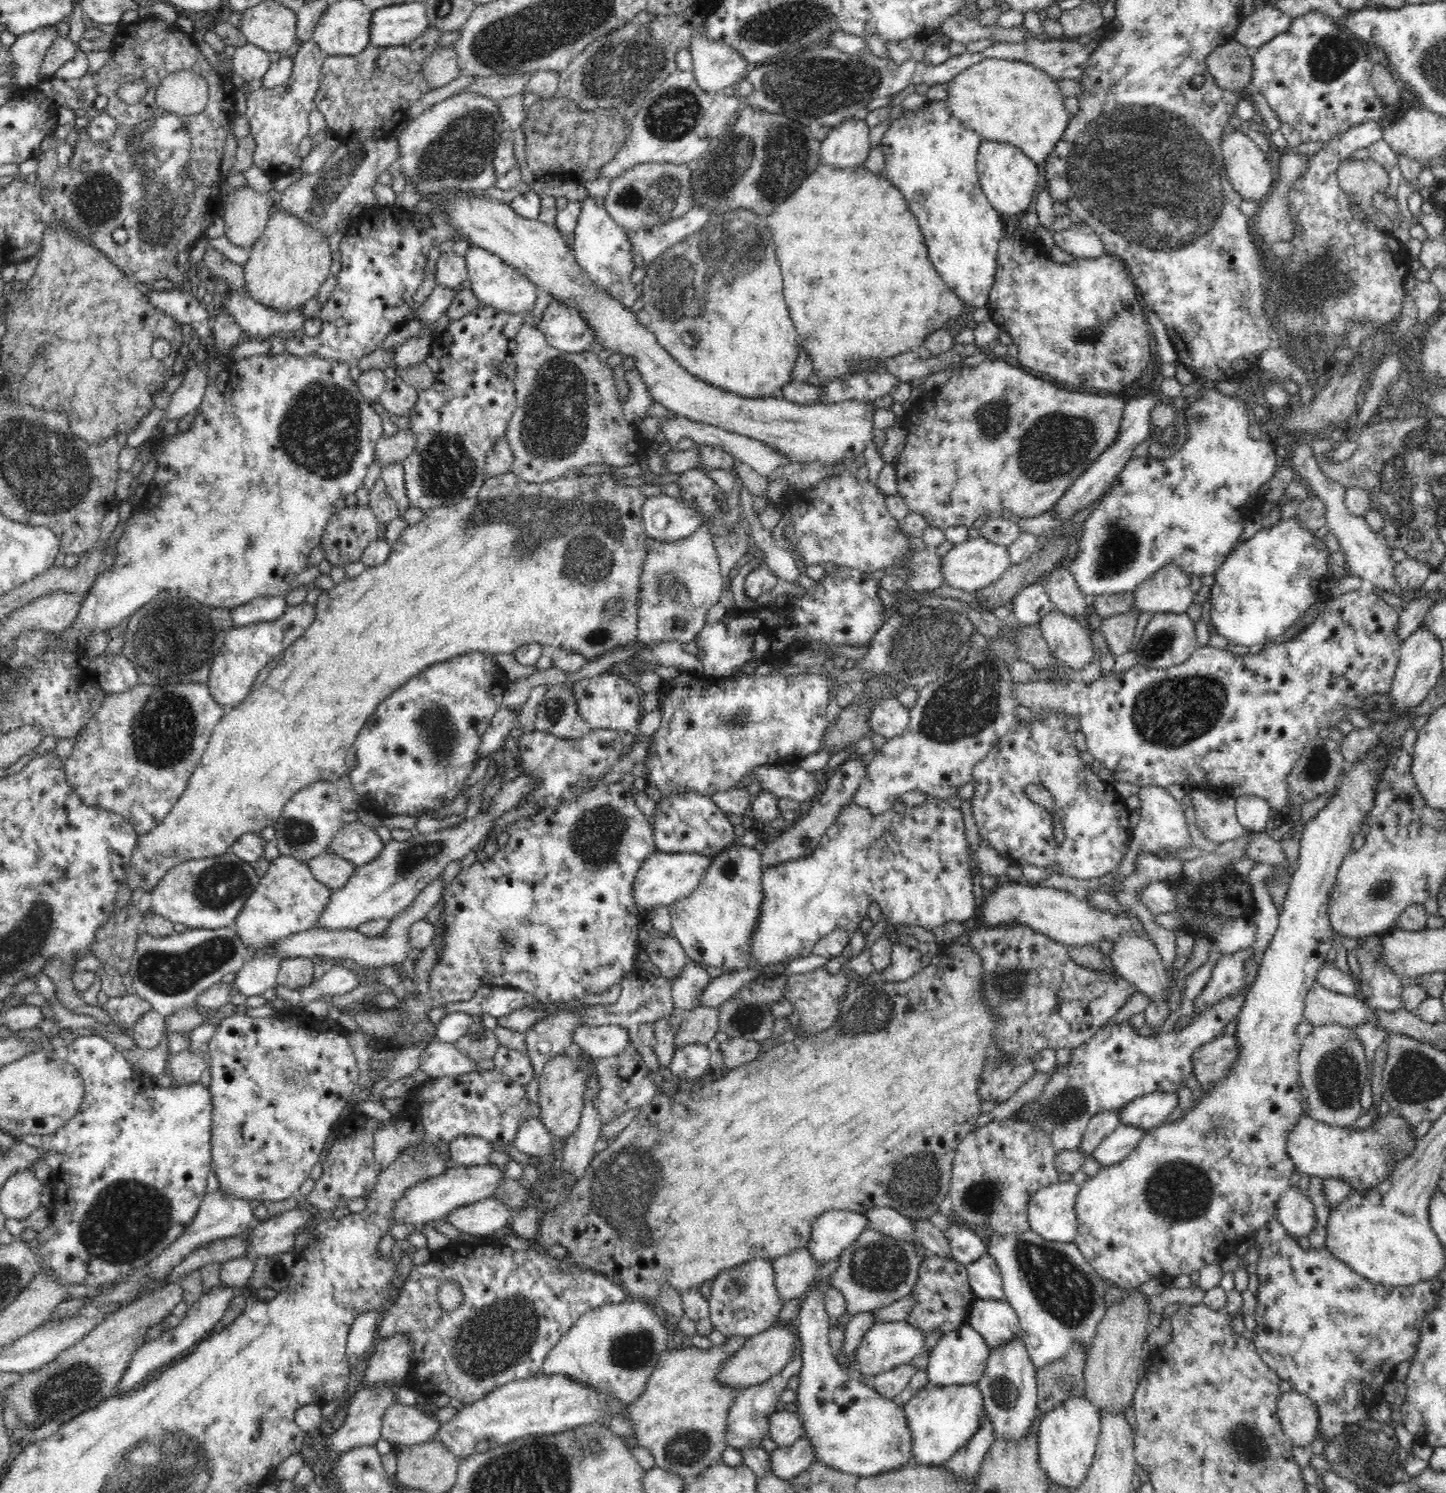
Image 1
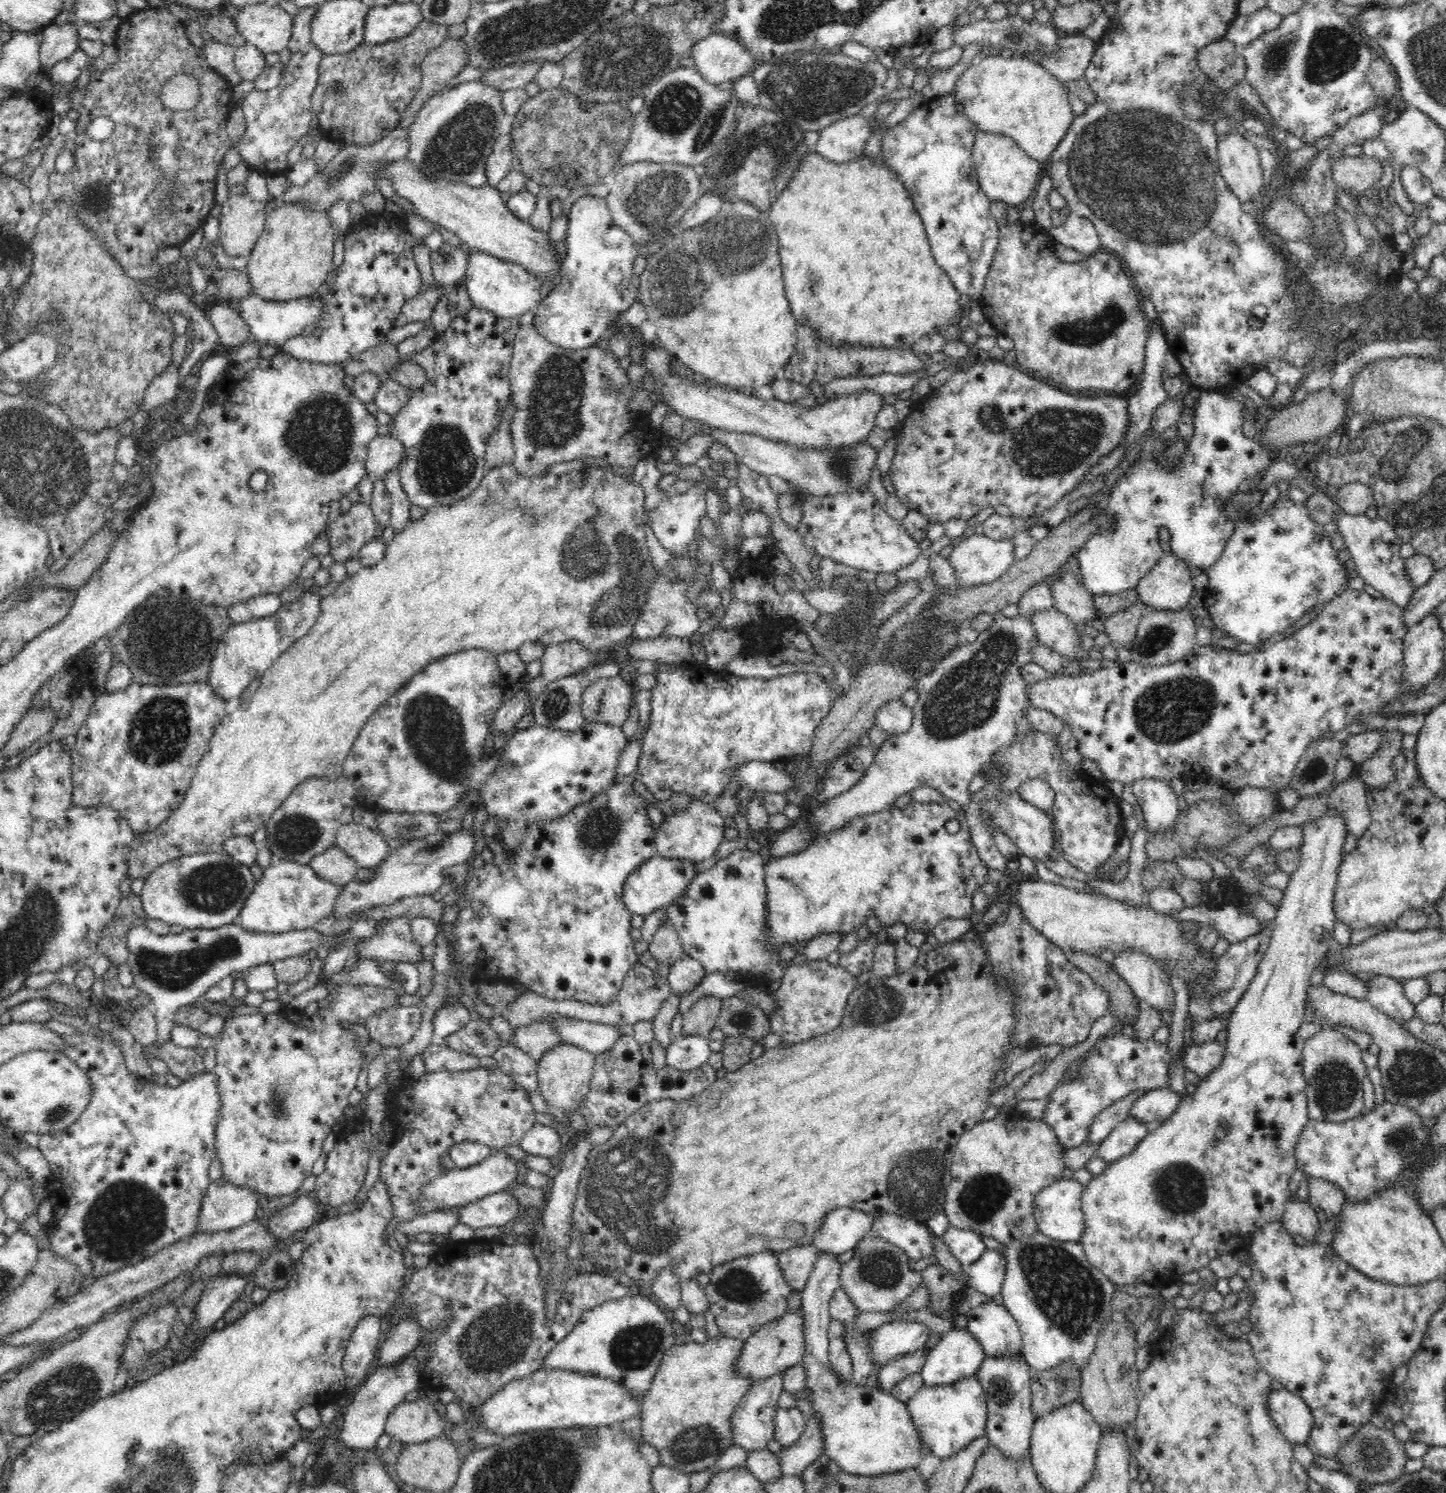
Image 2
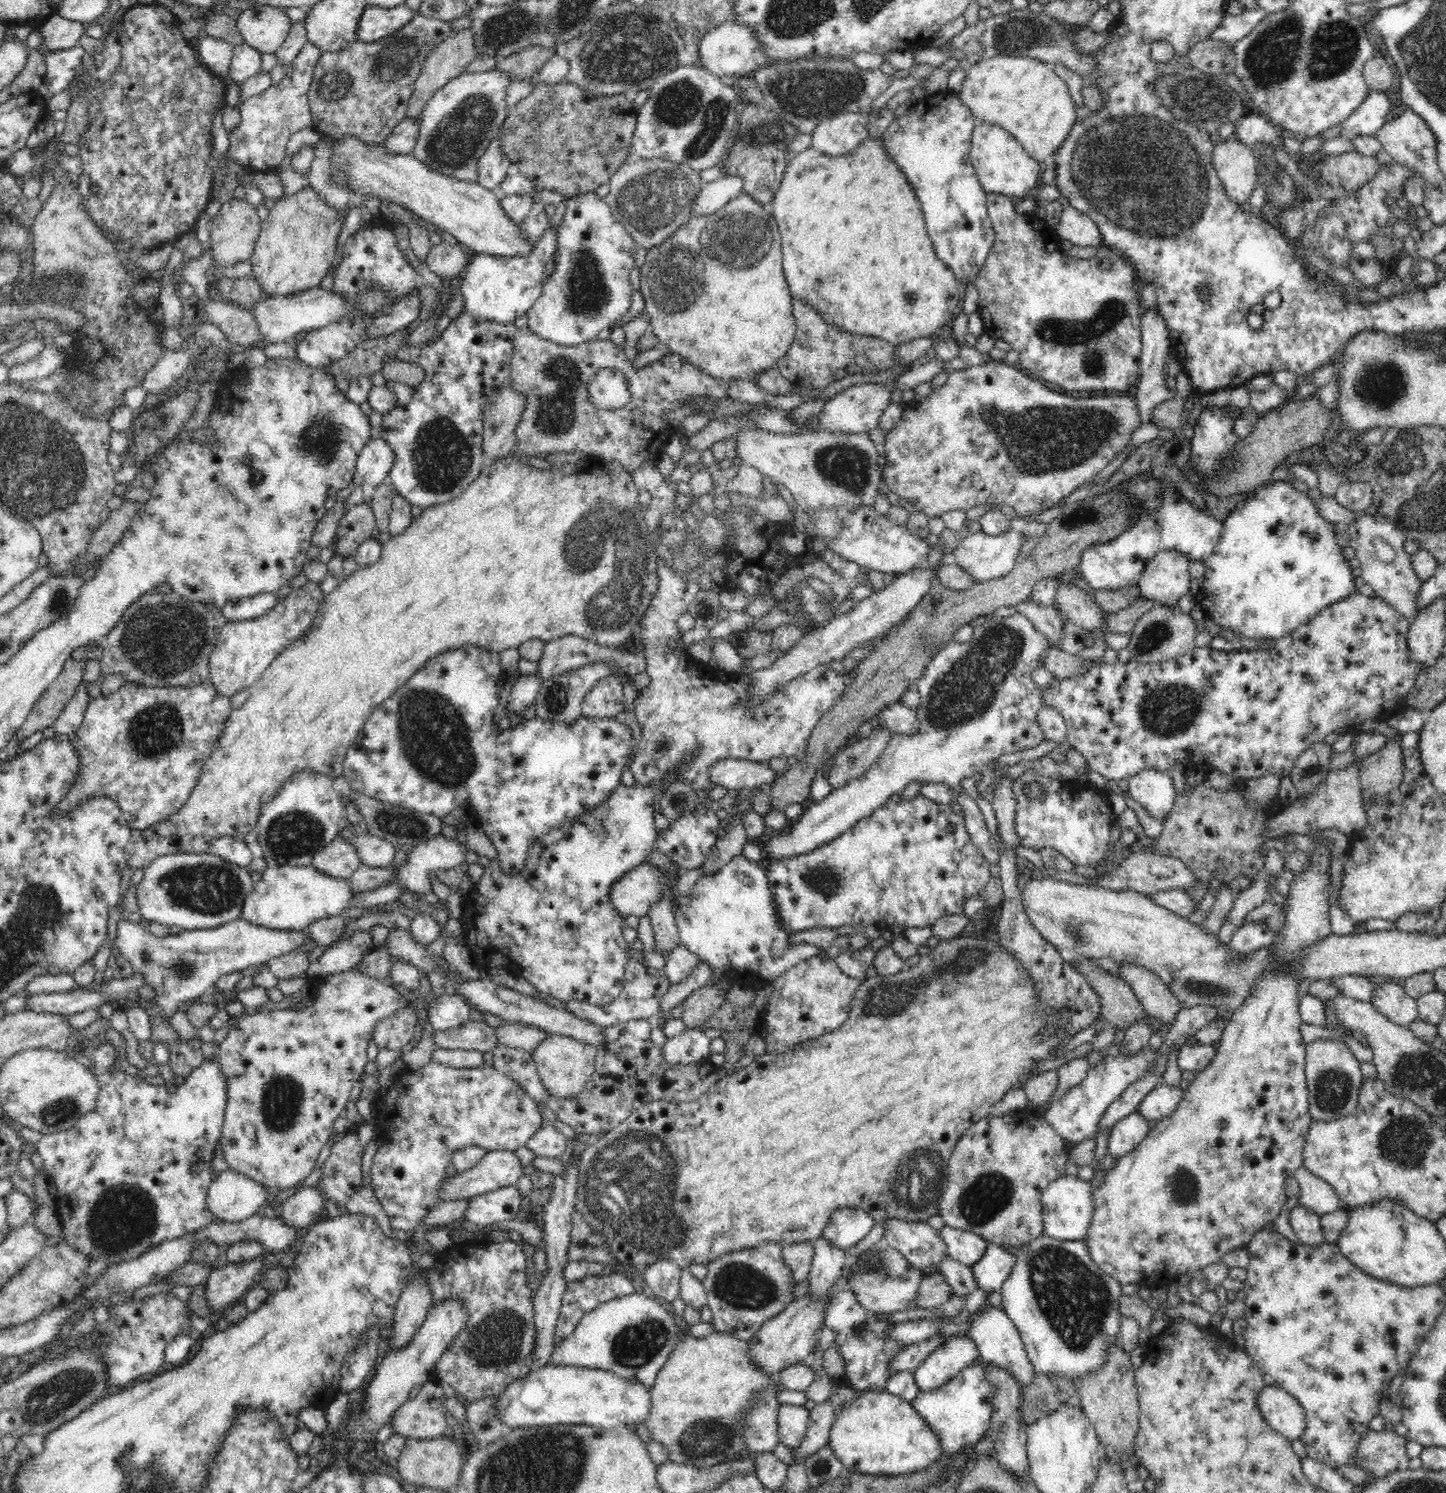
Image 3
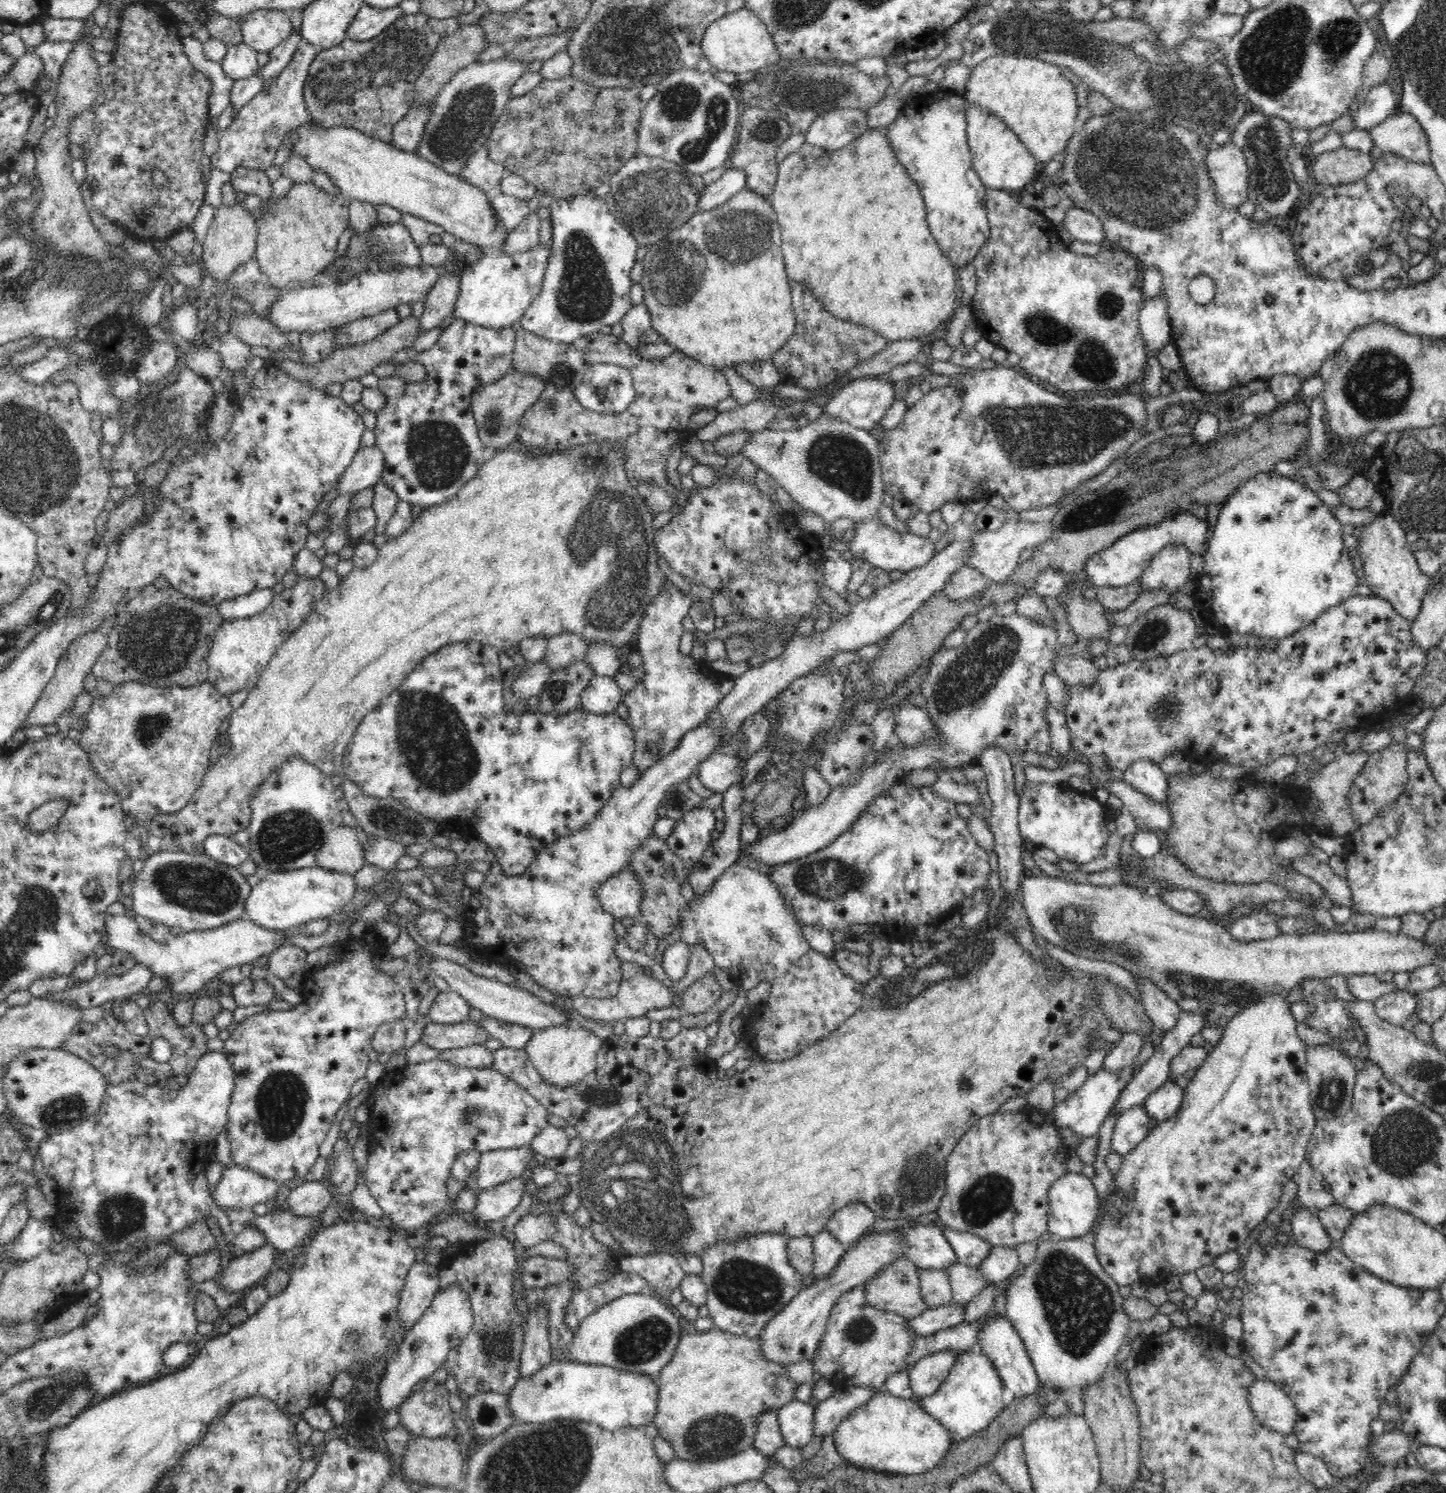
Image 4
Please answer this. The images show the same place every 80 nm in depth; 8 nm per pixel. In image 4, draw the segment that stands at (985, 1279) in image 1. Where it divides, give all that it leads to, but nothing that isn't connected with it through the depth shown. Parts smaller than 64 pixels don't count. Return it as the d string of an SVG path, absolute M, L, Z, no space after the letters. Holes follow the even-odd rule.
M994 1246L979 1268L988 1285L998 1284L1004 1282L1018 1268L1019 1262L1020 1258L1014 1247Z

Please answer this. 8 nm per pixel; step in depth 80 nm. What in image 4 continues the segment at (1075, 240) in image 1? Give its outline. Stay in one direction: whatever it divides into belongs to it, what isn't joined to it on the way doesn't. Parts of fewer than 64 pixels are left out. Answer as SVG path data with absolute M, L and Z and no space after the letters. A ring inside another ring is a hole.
M1074 206L1065 214L1063 223L1074 240L1105 246L1106 233L1094 213Z

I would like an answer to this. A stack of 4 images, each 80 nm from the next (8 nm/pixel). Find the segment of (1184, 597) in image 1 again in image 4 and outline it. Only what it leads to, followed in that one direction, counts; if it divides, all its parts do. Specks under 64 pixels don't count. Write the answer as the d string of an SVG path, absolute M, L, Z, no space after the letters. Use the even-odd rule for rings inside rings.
M1170 543L1164 546L1153 556L1139 578L1143 590L1166 589L1170 594L1178 592L1190 580L1190 556L1192 553L1186 545Z

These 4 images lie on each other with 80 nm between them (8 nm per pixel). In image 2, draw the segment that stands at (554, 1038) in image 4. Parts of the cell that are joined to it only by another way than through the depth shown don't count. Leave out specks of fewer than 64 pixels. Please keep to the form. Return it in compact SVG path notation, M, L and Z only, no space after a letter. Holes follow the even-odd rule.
M560 1043L550 1047L537 1062L538 1092L549 1105L549 1113L554 1119L565 1123L569 1128L569 1116L582 1106L590 1090L595 1074L595 1055L586 1049L570 1043Z

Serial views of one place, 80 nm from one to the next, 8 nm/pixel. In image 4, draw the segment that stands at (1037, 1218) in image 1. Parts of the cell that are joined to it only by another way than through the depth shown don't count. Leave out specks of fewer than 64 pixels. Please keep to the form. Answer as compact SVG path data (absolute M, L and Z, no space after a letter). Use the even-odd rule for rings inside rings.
M1068 1171L1061 1176L1048 1192L1048 1231L1062 1239L1079 1239L1094 1226L1099 1212L1099 1197L1092 1179L1083 1173Z

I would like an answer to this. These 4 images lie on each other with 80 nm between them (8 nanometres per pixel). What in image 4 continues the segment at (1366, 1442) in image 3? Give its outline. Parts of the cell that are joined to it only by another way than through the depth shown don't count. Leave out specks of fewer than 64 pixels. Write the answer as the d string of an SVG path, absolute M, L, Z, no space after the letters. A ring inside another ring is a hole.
M1394 1429L1391 1432L1384 1433L1380 1439L1373 1438L1369 1446L1368 1457L1373 1456L1376 1463L1384 1466L1395 1466L1397 1460L1406 1458L1410 1451L1413 1439L1403 1430Z

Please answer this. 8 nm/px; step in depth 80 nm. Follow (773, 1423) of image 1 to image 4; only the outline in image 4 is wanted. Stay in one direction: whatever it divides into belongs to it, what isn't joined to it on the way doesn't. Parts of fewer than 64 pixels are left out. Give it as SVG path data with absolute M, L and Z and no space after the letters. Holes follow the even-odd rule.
M794 1399L779 1408L779 1425L785 1445L804 1449L814 1435L814 1407Z

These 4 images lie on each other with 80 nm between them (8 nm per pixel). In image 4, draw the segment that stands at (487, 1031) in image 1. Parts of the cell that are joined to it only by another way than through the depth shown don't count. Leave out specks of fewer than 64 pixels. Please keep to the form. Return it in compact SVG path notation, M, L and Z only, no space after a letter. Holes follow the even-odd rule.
M471 1020L452 1024L429 1021L423 1029L420 1040L430 1048L447 1051L471 1044L482 1044L489 1038L491 1036L485 1031L485 1028Z

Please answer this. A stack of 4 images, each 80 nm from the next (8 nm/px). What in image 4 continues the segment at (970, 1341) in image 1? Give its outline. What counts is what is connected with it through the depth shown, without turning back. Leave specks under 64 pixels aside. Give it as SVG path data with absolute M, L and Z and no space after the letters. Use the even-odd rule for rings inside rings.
M942 1351L932 1353L916 1361L908 1371L913 1398L918 1400L932 1396L948 1379L952 1366L961 1352Z

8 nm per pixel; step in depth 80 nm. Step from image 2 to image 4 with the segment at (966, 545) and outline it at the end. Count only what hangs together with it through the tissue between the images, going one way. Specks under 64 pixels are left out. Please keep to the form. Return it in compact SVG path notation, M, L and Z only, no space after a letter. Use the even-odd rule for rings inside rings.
M1009 518L996 530L990 532L978 532L972 538L972 552L968 556L968 564L972 568L980 569L984 577L992 583L1004 584L1018 568L1019 555L1026 548L1034 550L1044 540L1050 540L1052 536L1052 523L1037 523L1036 521L1023 521L1022 519L1012 521Z

